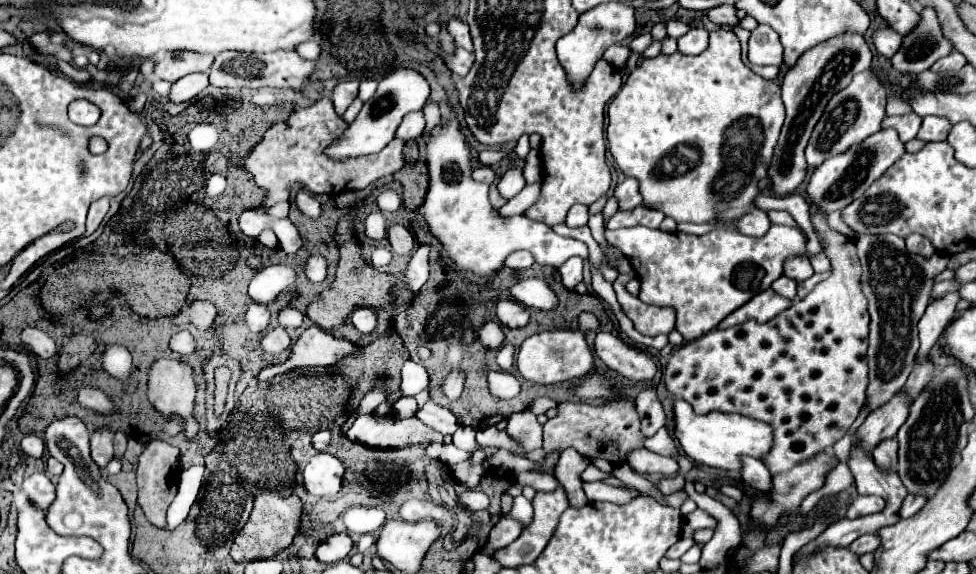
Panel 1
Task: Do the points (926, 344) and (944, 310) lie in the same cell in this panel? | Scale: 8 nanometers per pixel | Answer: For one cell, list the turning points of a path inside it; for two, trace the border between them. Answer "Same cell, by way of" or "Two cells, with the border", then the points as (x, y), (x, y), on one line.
Same cell, by way of (928, 326)

